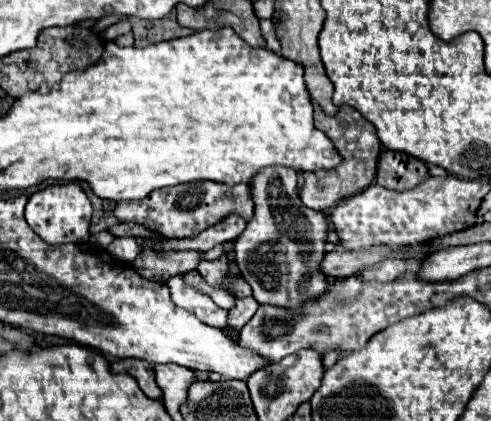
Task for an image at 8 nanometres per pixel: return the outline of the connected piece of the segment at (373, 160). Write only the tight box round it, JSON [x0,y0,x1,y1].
[299,104,381,212]

